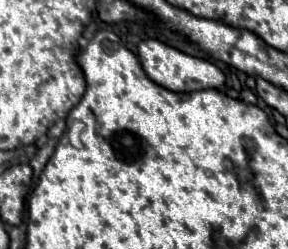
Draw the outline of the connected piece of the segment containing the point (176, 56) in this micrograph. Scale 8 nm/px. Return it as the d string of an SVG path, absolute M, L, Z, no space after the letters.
M145 39L139 43L137 47L137 57L141 61L141 67L145 69L145 73L159 85L171 89L171 91L199 91L199 89L217 89L223 85L225 75L221 73L221 69L217 69L213 63L199 59L199 57L191 57L175 47L169 47L157 39Z

